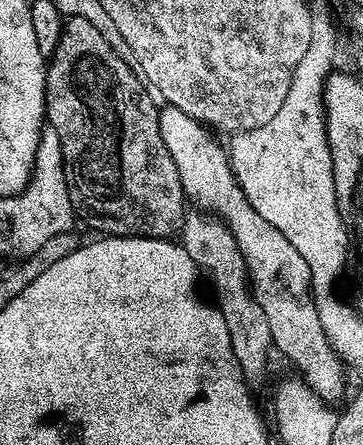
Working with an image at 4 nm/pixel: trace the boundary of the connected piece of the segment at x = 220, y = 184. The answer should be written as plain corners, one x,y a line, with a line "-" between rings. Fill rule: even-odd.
165,104
160,109
160,130
162,131
162,139
166,143
166,151
170,151
174,163
178,167
178,175
185,194
191,200
193,197
194,200
201,201
202,204
206,205
204,207
219,217
234,235
234,239
244,256
244,262
248,265
252,293
256,297
258,307
262,307
266,319
270,322
270,335
275,352
277,354
280,352
282,356
289,357
296,364
296,369
300,372
297,374
302,376
305,384
323,402
333,403
332,401
338,400
344,393
346,365
344,361
337,357
326,331
322,329
322,322
318,319
318,307
312,298
312,272
306,263
306,259
300,260
300,281
296,281
296,285
288,285
288,269
280,269
280,261
284,261
284,265
288,265
288,249
292,245
290,239
286,239
286,235
282,235
282,231
270,227
270,223
266,223
266,219
262,219
262,215
258,215
258,211
248,213
250,203
232,173
232,163
227,148
216,142
218,137
213,130
200,121
190,119
190,115
186,115
186,111
180,111
178,107
170,104
-
296,293
300,293
300,301
292,301
292,297
296,297

